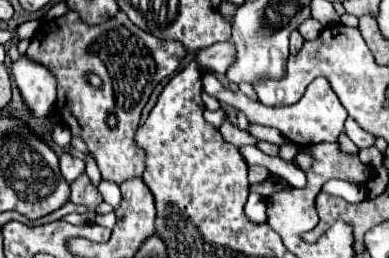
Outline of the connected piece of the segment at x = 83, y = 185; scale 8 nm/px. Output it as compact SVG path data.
M82 174L82 178L76 178L76 182L70 184L70 188L72 188L70 202L74 202L74 204L82 204L88 210L96 210L96 206L102 202L102 196L90 184L90 178L86 174Z

